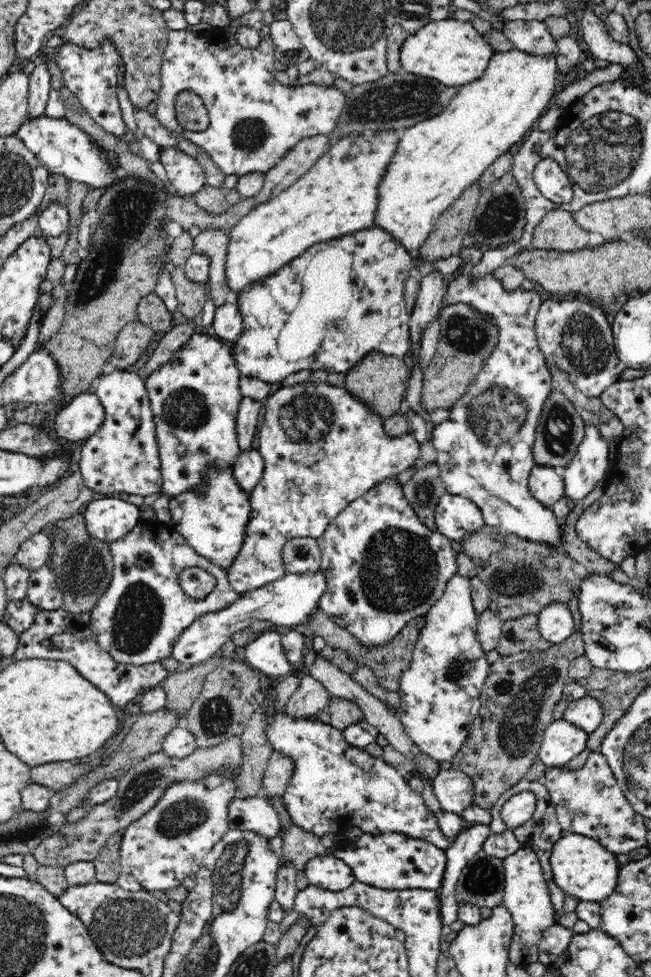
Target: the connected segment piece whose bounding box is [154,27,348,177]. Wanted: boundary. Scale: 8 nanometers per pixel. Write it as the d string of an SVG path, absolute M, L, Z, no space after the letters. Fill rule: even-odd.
M212 27L202 32L171 30L161 64L161 87L156 103L155 118L166 129L200 146L214 161L214 166L225 176L242 177L254 172L266 173L291 152L303 139L317 135L328 135L336 129L338 118L346 106L348 92L332 84L282 85L274 77L275 47L270 38L261 38L258 48L250 50L236 41L236 33L225 27ZM182 90L191 90L203 100L209 117L208 129L191 132L182 128L175 119L175 100Z

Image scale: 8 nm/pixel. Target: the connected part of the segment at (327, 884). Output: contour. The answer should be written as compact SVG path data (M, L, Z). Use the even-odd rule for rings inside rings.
M332 854L308 860L304 873L309 885L332 892L344 890L357 882L350 866Z

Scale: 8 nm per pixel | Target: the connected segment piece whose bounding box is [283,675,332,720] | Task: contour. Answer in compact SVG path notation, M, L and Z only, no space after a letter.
M309 675L300 677L300 684L290 696L283 710L294 720L306 719L308 716L321 712L329 703L332 694L321 682Z

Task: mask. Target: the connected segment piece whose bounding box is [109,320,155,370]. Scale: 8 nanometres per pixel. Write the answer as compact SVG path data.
M140 320L129 322L120 330L109 360L116 369L132 366L148 350L154 331Z

